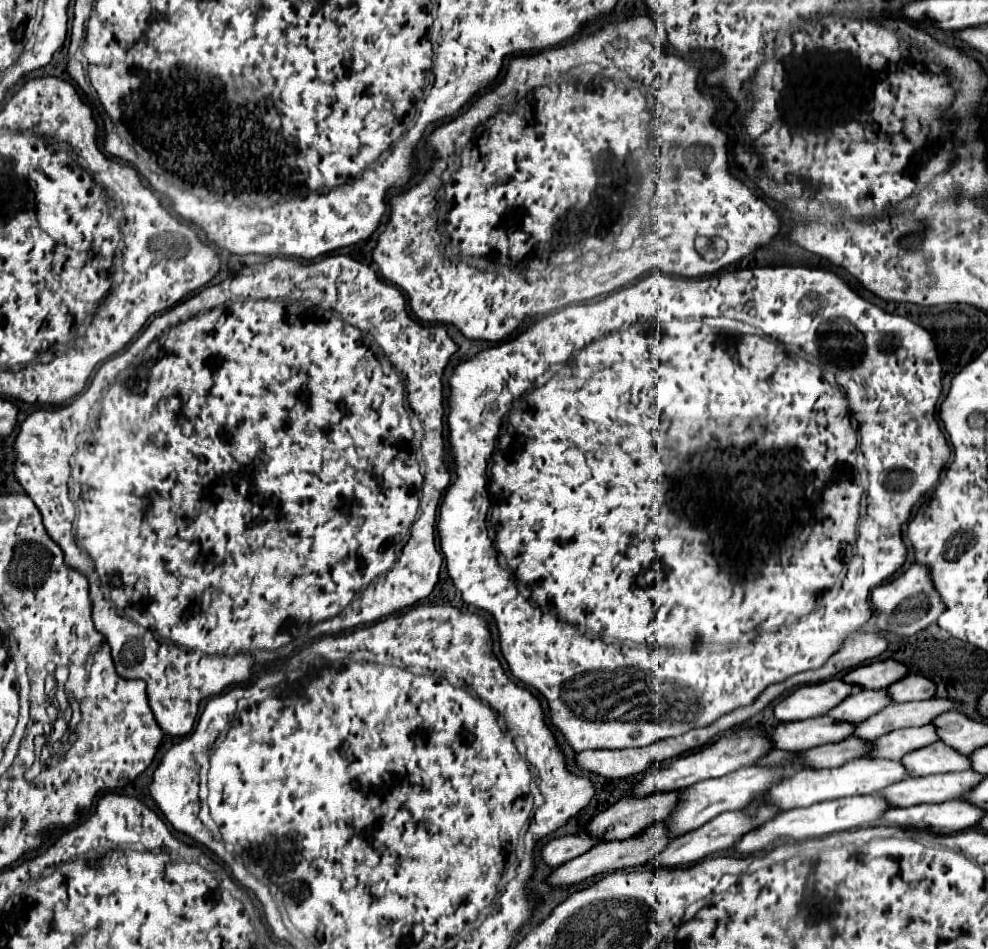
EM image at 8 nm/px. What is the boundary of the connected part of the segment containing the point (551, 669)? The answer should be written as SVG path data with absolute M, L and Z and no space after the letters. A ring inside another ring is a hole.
M751 267L751 269L733 269L733 271L721 271L721 273L717 273L717 275L711 275L711 277L699 277L699 279L671 279L671 277L667 277L667 275L663 275L663 273L661 273L661 271L653 271L653 273L651 273L651 275L649 275L649 277L645 277L645 279L641 279L641 281L637 281L637 283L635 283L635 285L629 285L629 287L623 287L623 289L619 289L619 291L615 291L615 293L603 293L603 295L597 295L597 297L593 297L593 299L587 299L587 301L581 301L581 303L571 303L571 305L565 305L565 307L561 307L561 311L555 311L555 313L551 313L551 315L548 315L548 313L543 313L543 315L541 315L541 316L544 316L544 315L545 315L545 317L539 317L539 319L537 319L537 321L535 321L535 323L533 323L533 325L529 325L529 327L527 327L527 329L525 329L525 331L521 331L521 333L519 333L519 335L515 335L515 337L511 337L511 339L509 339L509 341L503 341L503 343L499 343L499 345L495 345L495 347L489 347L489 349L483 349L483 351L479 351L479 353L477 353L477 355L475 355L475 357L471 357L471 359L467 359L467 361L463 361L463 363L459 363L459 365L457 365L457 367L455 367L455 371L453 371L453 375L451 375L451 377L449 377L449 417L447 417L447 425L449 425L449 447L447 447L447 451L449 451L449 455L451 455L451 459L453 459L453 463L455 463L455 473L457 473L457 479L455 479L455 481L453 481L453 483L451 483L451 485L449 485L449 487L447 487L447 491L445 491L445 497L443 497L443 503L441 503L441 507L439 507L439 523L437 523L437 531L439 531L439 537L441 537L441 551L443 551L443 555L445 555L445 559L447 559L447 565L449 565L449 567L447 567L447 571L449 571L449 577L451 577L451 579L453 579L453 585L455 585L455 587L457 587L457 589L459 589L459 591L461 591L461 597L463 597L463 601L465 601L465 603L469 603L469 605L475 605L475 607L483 607L483 609L487 609L487 611L489 611L489 613L491 613L491 615L493 615L493 617L495 617L495 621L497 621L497 627L499 627L499 635L501 635L501 649L503 649L503 657L505 657L505 659L507 659L507 663L509 663L509 669L511 669L511 673L513 673L513 675L515 675L515 677L517 677L517 679L519 679L519 681L523 681L523 683L525 683L525 685L529 685L529 687L531 687L531 689L537 689L537 691L539 691L539 693L541 693L541 695L543 695L543 697L545 697L545 699L547 699L547 703L549 703L549 709L551 709L551 721L553 721L553 725L555 725L555 727L557 727L557 729L559 729L559 731L561 731L561 733L563 733L563 735L565 735L565 739L567 739L567 741L569 741L569 745L571 745L571 747L573 747L573 749L575 749L575 751L577 751L577 753L579 753L579 751L585 751L585 749L625 749L625 747L647 747L647 745L649 745L649 743L655 743L655 741L659 741L659 739L669 739L669 737L677 737L677 735L683 735L683 733L687 733L687 731L691 731L691 729L699 729L699 727L709 727L709 725L711 725L711 723L715 723L715 721L717 721L717 719L719 719L719 717L723 717L723 715L727 715L727 713L731 713L731 711L735 711L735 709L739 709L739 707L745 707L745 705L751 705L751 703L753 703L753 699L757 699L757 695L761 695L761 693L763 693L763 691L765 691L765 689L767 689L767 687L769 687L769 685L773 685L773 683L781 683L781 681L785 681L785 679L789 679L789 677L793 677L793 675L797 675L797 673L801 673L801 671L809 671L809 669L819 669L819 667L823 667L823 665L825 665L825 663L827 663L827 661L829 661L829 657L831 657L831 655L835 655L835 653L837 653L837 651L839 651L839 649L841 649L841 645L843 645L843 641L845 641L845 639L847 639L847 637L849 637L849 635L851 635L851 633L855 633L855 631L857 631L857 629L861 629L861 625L865 625L865 623L867 623L867 621L869 621L869 619L871 619L871 617L873 617L873 613L875 613L875 609L873 609L873 605L871 605L871 591L873 591L873 589L875 589L875 587L877 587L877 585L881 585L881 583L883 583L883 581L885 581L885 579L889 579L889 577L891 577L891 575L893 575L893 573L895 573L895 571L897 571L897 569L901 569L901 567L903 567L903 563L905 563L905 561L907 561L907 545L905 545L905 543L903 543L903 537L901 537L901 525L903 525L903 523L907 523L907 521L909 521L909 517L911 517L911 509L913 509L913 505L915 505L915 503L917 503L917 501L919 501L919 499L921 499L921 497L923 497L923 495L925 495L925 493L927 493L927 491L929 491L929 489L931 489L931 487L933 487L933 485L935 485L935 483L937 483L937 479L939 479L939 475L941 475L941 471L943 471L943 467L945 467L945 463L947 463L947 459L949 459L949 453L951 453L951 451L949 451L949 445L947 445L947 439L945 439L945 435L943 435L943 433L941 433L941 429L939 429L939 425L937 425L937 421L935 421L935 403L937 403L937 399L939 399L939 395L941 395L941 379L939 379L939 371L941 371L941 363L939 363L939 355L937 355L937 349L935 349L935 343L933 343L933 339L931 339L931 335L929 335L929 331L927 331L927 329L923 329L923 327L919 327L919 325L915 325L915 323L913 323L913 321L909 321L909 319L907 319L907 317L899 317L899 315L891 315L891 313L885 313L885 311L883 311L883 309L879 309L879 307L877 307L877 305L873 305L873 303L869 303L869 301L865 301L865 299L861 299L861 297L859 297L859 295L857 295L857 293L855 293L855 291L851 291L851 289L849 289L849 285L847 285L847 283L845 283L845 281L843 281L843 279L839 279L839 277L837 277L837 275L836 275L836 274L835 274L835 273L834 273L834 272L833 272L833 273L832 273L832 271L830 271L830 270L823 270L823 269L819 269L819 268L817 268L817 269L815 269L815 270L811 270L811 269L815 269L815 268L809 268L809 267ZM697 315L717 315L717 317L719 317L719 315L733 315L733 319L739 319L739 321L743 321L743 323L749 323L749 325L753 325L753 327L757 327L757 329L761 329L761 331L763 331L763 333L765 333L765 335L767 335L767 337L771 337L771 339L765 339L765 337L761 337L761 335L741 335L741 333L739 333L739 335L727 335L727 333L721 333L721 331L717 331L717 329L711 329L711 327L707 327L707 325L703 325L703 323L697 323L697 321L673 321L673 323L667 323L667 321L671 321L671 319L697 319ZM605 333L609 333L609 334L608 334L608 335L606 335L606 336L604 336L604 337L603 337L603 339L602 339L602 340L599 340L599 341L595 341L595 342L604 342L604 347L598 347L598 346L595 346L595 345L596 345L596 343L592 343L592 344L590 344L590 345L587 345L587 347L585 347L585 343L589 343L589 341L593 341L593 339L599 339L599 337L601 337L601 335L605 335ZM783 343L791 343L791 345L797 345L797 347L801 347L801 349L803 349L803 351L809 351L809 353L811 353L811 355L815 355L815 353L817 353L817 349L818 349L818 345L821 345L821 343L823 343L823 345L821 345L821 347L823 347L823 353L825 353L825 355L817 355L817 357L811 357L811 355L797 355L797 353L795 353L795 351L797 351L797 349L793 349L793 347L785 347L785 345L783 345ZM553 363L561 363L561 365L559 365L559 369L557 369L557 371L555 371L555 373L553 373L553 375L551 375L551 377L549 377L549 379L547 379L547 381L545 381L545 383L543 383L543 385L541 385L541 387L535 387L535 381L537 381L537 379L543 379L543 375L545 375L545 373L547 373L547 371L549 371L549 369L551 369L551 365L553 365ZM821 363L827 363L827 367L829 367L829 365L835 365L835 367L829 367L829 369L833 369L833 375L835 375L835 379L837 379L837 381L839 381L839 379L841 379L841 369L843 369L843 365L845 365L845 367L849 367L849 363L851 363L851 365L853 365L853 367L857 367L857 373L853 373L853 383L857 383L857 385L863 385L863 389L861 389L861 391L859 391L859 397L865 397L865 437L863 437L863 441L861 441L861 449L863 449L863 453L865 453L865 459L867 459L867 471L869 471L869 481L871 481L871 487L869 487L869 489L867 489L867 495L865 495L865 499L863 499L863 493L865 493L865 487L863 487L863 483L861 483L861 477L857 477L857 433L855 433L855 429L853 429L853 427L851 427L851 411L849 411L849 403L847 403L847 401L849 401L849 399L847 399L847 393L845 393L845 389L841 389L841 387L835 387L835 385L833 385L833 387L831 387L831 383L829 383L829 381L827 381L827 379L825 379L825 375L823 375L823 365L821 365ZM525 387L535 387L535 389L531 389L531 393L529 393L529 395L527 395L527 397L525 397L525 435L517 435L517 427L513 427L513 423L509 423L509 413L507 413L507 417L505 417L505 419L503 419L503 415L505 415L505 411L509 411L509 403L513 403L513 399L517 399L517 395L525 395ZM485 483L489 483L489 495L491 495L491 513L489 513L489 527L491 527L491 529L493 529L493 531L495 531L495 535L493 535L493 543L495 543L495 549L497 549L497 551L499 551L499 553L501 553L501 555L503 555L503 557L505 557L505 561L507 561L507 569L509 569L509 571L501 571L501 567L499 567L499 563L497 563L497 555L493 555L493 543L489 543L489 535L487 535L487 531L485 531L485 515L487 515L487 509L489 509L489 495L485 495ZM513 577L515 577L515 579L517 579L517 581L519 581L519 585L523 585L523 587L527 587L527 589L529 589L529 591L531 591L531 595L529 595L529 599L527 599L527 598L525 598L525 597L524 597L524 596L522 596L522 595L521 595L521 594L520 594L520 592L519 592L519 589L518 589L518 585L517 585L517 583L516 583L516 582L515 582L515 580L514 580L514 578L513 578ZM839 581L841 581L841 589L839 589L839 593L835 593L835 595L829 595L829 597L823 597L823 595L825 595L825 593L827 593L827 591L829 591L829 589L831 589L831 587L833 587L833 585L835 585L835 583L839 583ZM537 607L541 607L541 609L547 609L547 611L551 611L551 613L553 613L553 615L555 615L555 617L557 617L557 619L561 619L561 621L565 621L565 623L569 623L569 625L573 625L573 627L565 627L565 623L557 623L557 619L553 619L553 615L541 615L541 611L537 611ZM637 667L641 667L641 675L645 675L645 679L649 679L649 683L645 683L645 679L641 679L641 683L637 683ZM649 715L653 715L653 719L657 719L657 723L637 723L637 719L649 719Z

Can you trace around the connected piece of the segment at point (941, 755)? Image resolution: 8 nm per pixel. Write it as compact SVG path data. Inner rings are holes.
M941 741L921 747L917 751L911 751L901 759L901 763L913 773L913 777L971 769L969 755L963 755Z

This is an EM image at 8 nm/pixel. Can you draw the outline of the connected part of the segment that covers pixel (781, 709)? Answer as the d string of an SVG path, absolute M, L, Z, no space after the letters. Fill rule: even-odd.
M829 679L815 685L805 685L793 691L775 707L779 721L803 721L809 717L827 715L843 699L847 699L855 687L843 679Z

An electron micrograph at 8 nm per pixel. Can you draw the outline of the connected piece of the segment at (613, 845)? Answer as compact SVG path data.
M663 821L653 823L653 827L649 827L649 831L643 831L639 835L633 835L633 837L629 837L625 841L605 841L605 843L599 843L597 847L593 847L593 851L587 851L579 859L571 859L569 863L557 867L553 871L553 875L549 877L549 883L551 885L573 885L573 883L585 881L587 877L593 877L593 875L611 873L611 871L627 869L627 867L641 867L641 865L649 863L653 857L657 857L659 853L663 853L665 847L671 841L673 841L673 835L663 825Z

